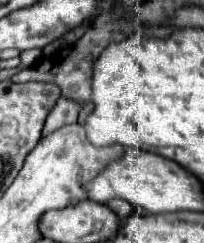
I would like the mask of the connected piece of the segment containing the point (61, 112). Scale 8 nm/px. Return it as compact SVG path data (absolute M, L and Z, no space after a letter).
M61 97L55 105L55 109L49 113L45 127L43 127L43 137L51 135L53 131L77 123L77 115L79 115L79 105L75 105L75 101L67 101L65 97Z

